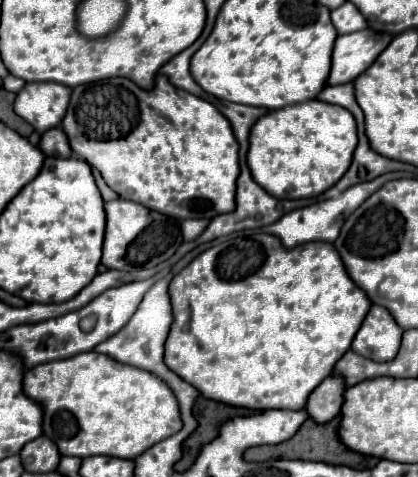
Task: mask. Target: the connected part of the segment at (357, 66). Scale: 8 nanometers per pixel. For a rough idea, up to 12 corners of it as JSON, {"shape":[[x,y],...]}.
{"shape":[[390,33],[340,35],[326,83],[354,81],[388,47]]}

